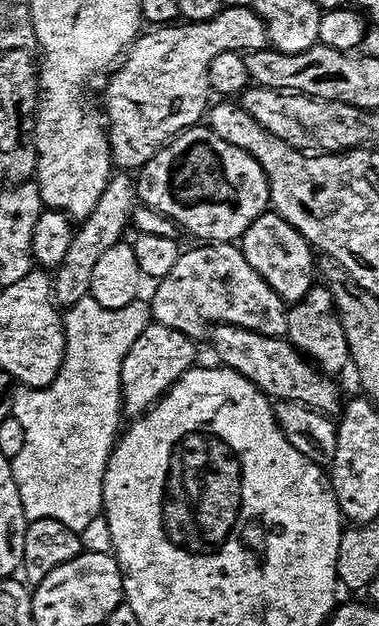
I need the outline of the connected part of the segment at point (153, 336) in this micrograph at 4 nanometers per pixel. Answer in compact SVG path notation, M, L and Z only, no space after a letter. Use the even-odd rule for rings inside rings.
M149 321L123 359L121 401L124 414L129 417L145 414L184 371L194 366L197 347L198 344L189 336L179 333L179 329L167 329L167 325Z

